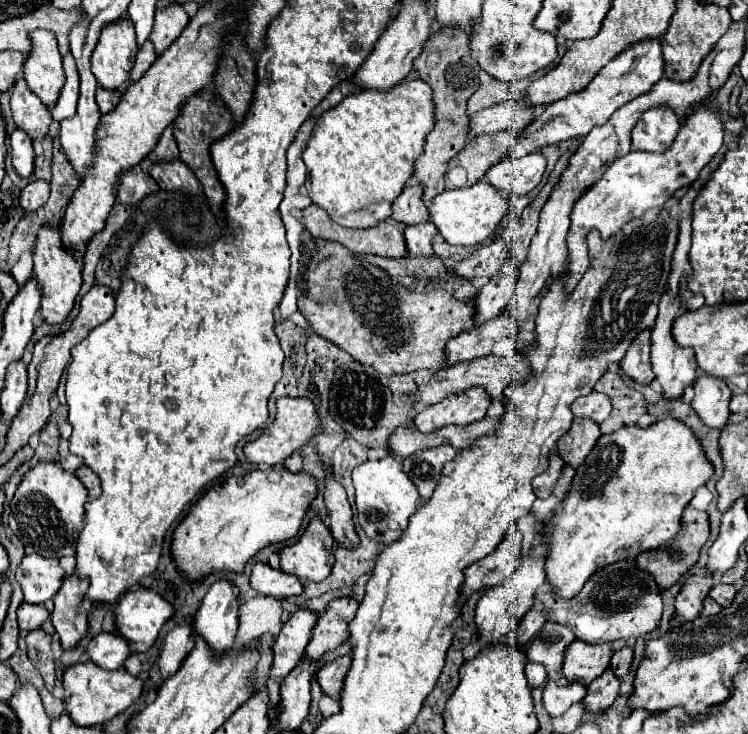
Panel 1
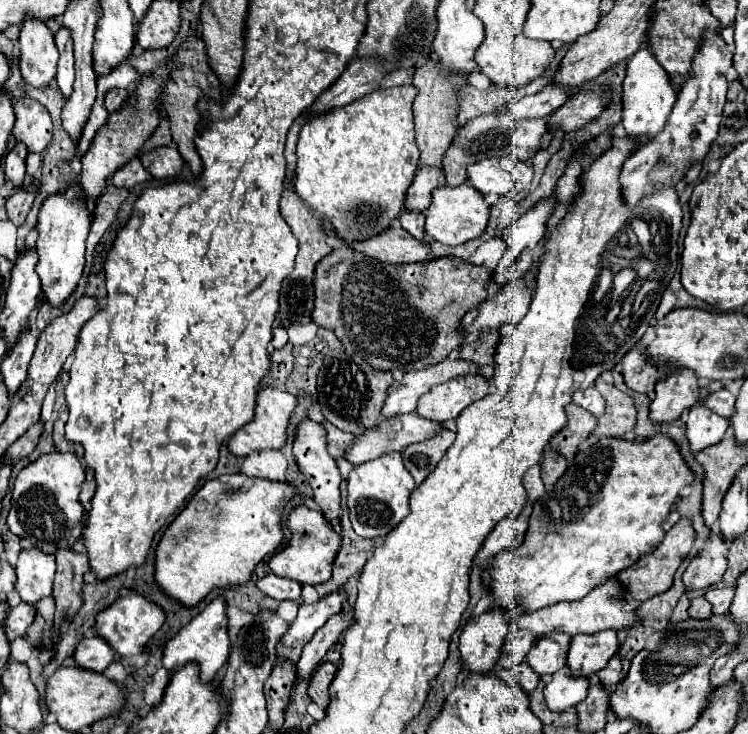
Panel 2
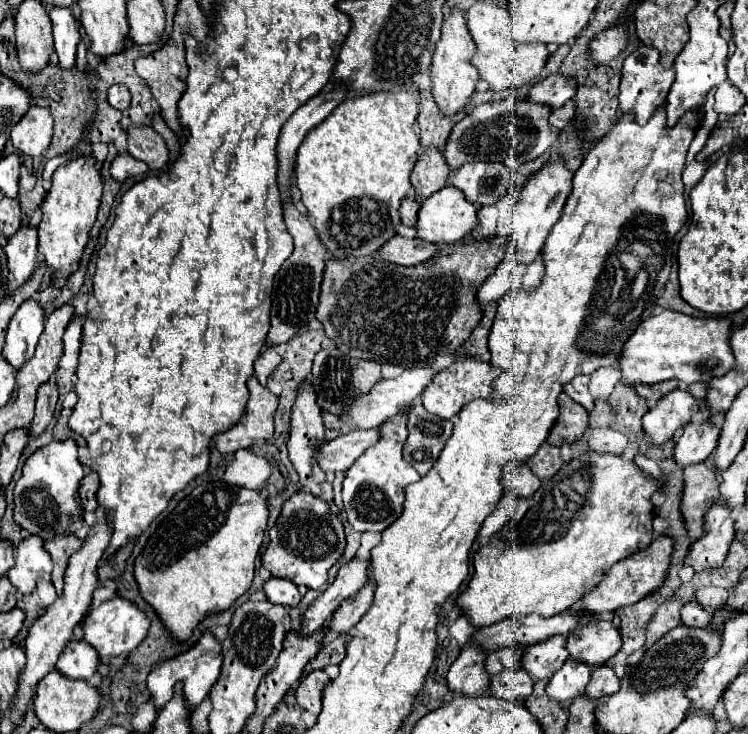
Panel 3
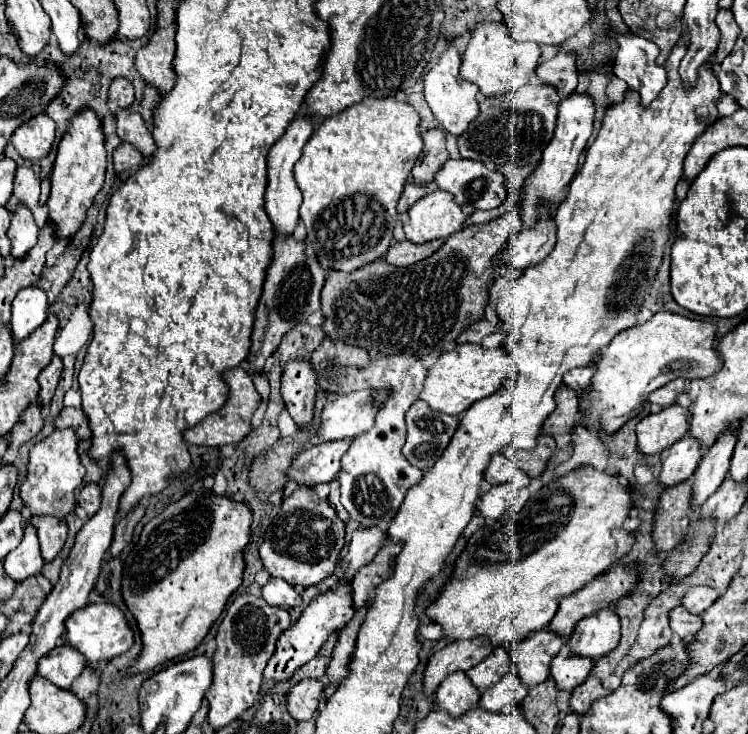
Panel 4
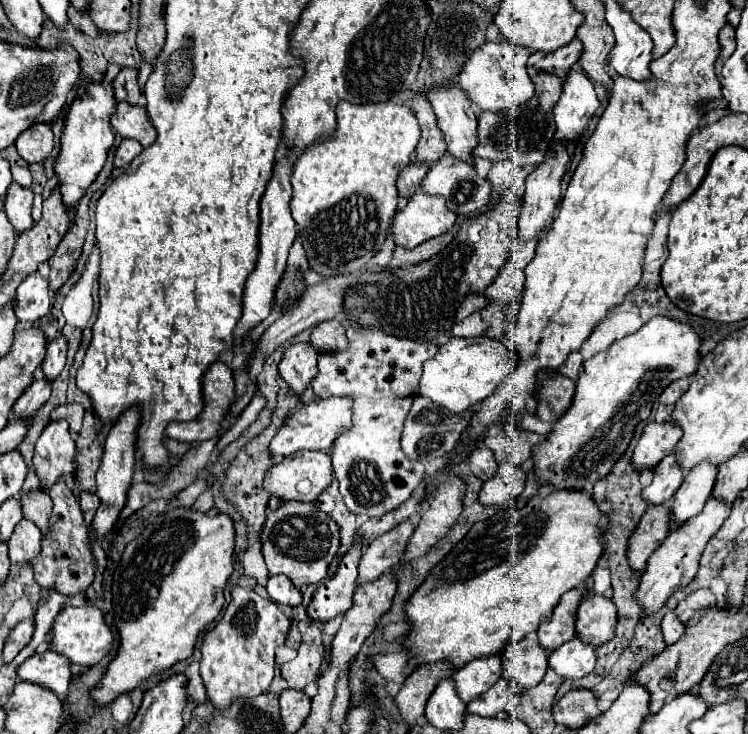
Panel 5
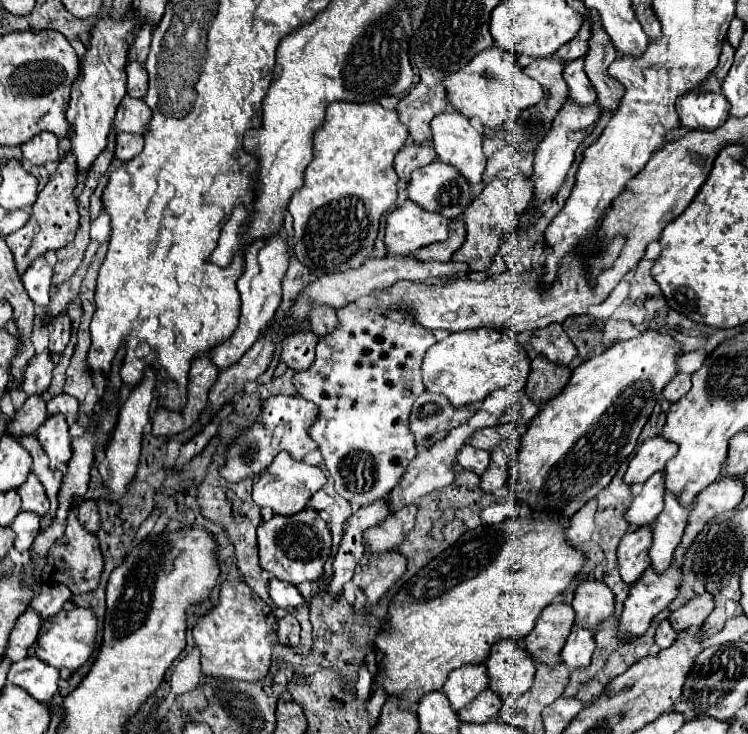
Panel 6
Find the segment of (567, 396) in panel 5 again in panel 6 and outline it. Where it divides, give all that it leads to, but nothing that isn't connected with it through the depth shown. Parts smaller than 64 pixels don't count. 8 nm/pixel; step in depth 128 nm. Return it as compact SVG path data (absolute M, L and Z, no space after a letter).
M538 356L536 360L532 360L530 366L526 394L536 404L546 404L554 396L558 396L558 392L564 390L570 380L570 372L570 368L560 368L558 364L550 364L546 356Z

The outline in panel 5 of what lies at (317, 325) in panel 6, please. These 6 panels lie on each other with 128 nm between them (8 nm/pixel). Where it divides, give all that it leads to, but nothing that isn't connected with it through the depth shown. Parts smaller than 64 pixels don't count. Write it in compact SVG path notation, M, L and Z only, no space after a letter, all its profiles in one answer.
M328 320L314 328L310 338L312 348L318 352L344 352L348 350L348 338L340 320Z

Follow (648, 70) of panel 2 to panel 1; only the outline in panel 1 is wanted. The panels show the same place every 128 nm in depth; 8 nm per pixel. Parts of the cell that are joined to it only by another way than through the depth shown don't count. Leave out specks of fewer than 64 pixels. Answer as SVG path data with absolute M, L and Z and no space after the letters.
M652 108L642 114L632 130L632 148L644 152L664 152L678 136L680 120L670 108Z

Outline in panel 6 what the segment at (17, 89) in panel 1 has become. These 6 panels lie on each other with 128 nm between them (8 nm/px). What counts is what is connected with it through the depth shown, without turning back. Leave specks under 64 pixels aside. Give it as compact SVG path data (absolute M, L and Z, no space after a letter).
M40 132L22 144L22 156L30 164L46 164L58 160L58 138L52 132Z

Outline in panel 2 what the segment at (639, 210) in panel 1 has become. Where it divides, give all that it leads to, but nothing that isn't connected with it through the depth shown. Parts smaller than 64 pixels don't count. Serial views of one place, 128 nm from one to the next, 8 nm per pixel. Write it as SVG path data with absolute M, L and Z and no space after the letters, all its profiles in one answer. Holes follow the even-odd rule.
M706 34L700 52L696 54L696 60L692 62L692 74L678 92L672 118L668 118L664 132L656 136L656 140L643 140L636 148L638 150L635 149L632 156L628 156L628 160L622 164L620 188L622 200L628 206L636 206L644 196L652 196L656 188L674 188L694 162L702 162L708 156L722 120L728 90L726 72L730 66L732 52L726 42L718 34ZM641 146L642 148L639 148Z

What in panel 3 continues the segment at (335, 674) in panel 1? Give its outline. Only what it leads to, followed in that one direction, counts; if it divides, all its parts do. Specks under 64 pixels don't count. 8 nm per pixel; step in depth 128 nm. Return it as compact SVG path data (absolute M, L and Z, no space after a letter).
M312 670L296 688L296 700L304 710L318 714L322 710L322 690L330 682L324 670Z

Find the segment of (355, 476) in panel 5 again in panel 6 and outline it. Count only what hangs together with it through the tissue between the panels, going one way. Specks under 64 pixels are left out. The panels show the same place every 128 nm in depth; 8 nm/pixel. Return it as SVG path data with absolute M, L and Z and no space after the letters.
M358 302L338 308L336 312L340 320L336 332L318 342L312 368L306 372L296 372L294 384L302 398L320 408L316 424L310 428L310 436L318 442L324 464L336 480L336 492L348 502L370 506L376 500L386 500L390 496L418 454L412 432L408 432L408 412L418 394L424 392L420 366L424 352L436 344L436 338L430 332L424 332L426 328L420 328L418 324L392 320L384 312L360 306Z

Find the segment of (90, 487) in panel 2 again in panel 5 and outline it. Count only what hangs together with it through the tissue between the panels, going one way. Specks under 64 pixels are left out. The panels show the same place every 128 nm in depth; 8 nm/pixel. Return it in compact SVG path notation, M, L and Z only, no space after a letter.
M80 492L80 508L82 508L86 524L92 522L94 512L96 512L98 506L100 506L100 498L96 494L92 494L92 492Z

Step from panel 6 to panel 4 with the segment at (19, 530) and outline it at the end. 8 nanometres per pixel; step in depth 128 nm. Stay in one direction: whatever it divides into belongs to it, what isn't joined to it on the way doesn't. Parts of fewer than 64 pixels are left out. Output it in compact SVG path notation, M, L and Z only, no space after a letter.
M28 524L20 546L4 558L4 570L12 580L24 582L26 578L40 574L42 566L44 566L44 560L40 554L36 528L32 524Z

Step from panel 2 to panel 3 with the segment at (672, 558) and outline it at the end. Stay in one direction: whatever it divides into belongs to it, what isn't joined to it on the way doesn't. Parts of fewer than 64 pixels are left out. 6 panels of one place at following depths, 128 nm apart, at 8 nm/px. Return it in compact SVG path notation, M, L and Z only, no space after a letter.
M672 536L654 538L654 542L646 550L640 550L640 552L620 560L620 564L614 564L604 574L604 580L598 584L598 588L588 592L584 596L584 600L580 600L578 608L584 608L586 612L596 612L596 614L614 612L616 608L622 608L622 606L628 606L628 604L636 604L638 600L654 594L664 584L664 580L668 576L672 552L674 552L674 538Z

